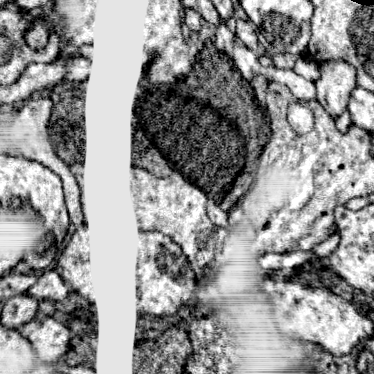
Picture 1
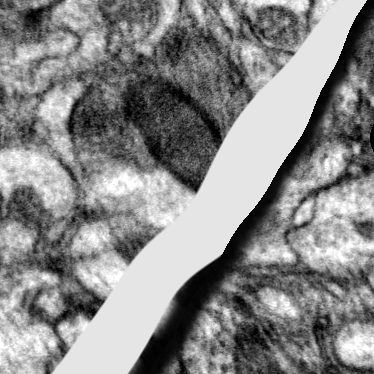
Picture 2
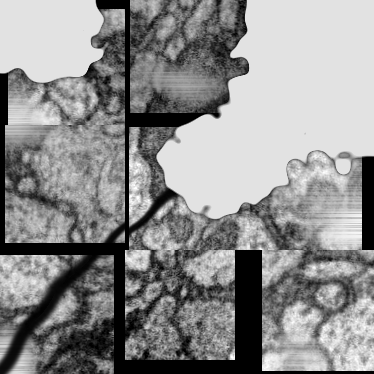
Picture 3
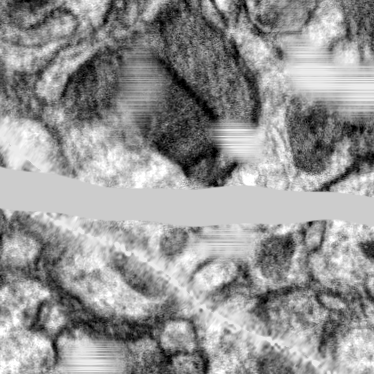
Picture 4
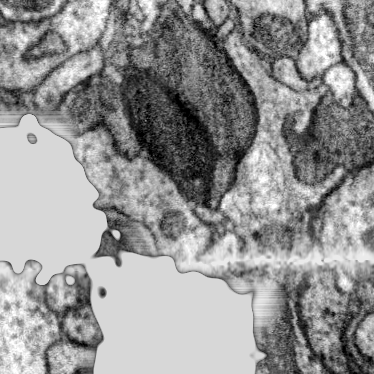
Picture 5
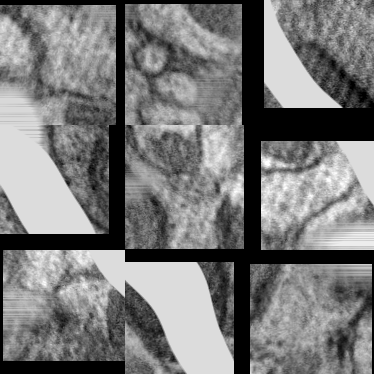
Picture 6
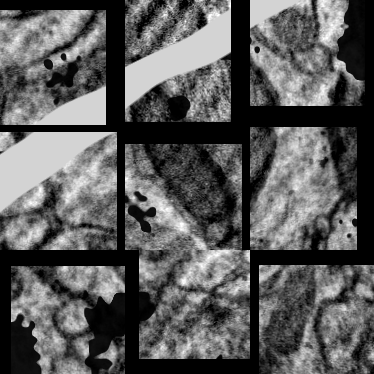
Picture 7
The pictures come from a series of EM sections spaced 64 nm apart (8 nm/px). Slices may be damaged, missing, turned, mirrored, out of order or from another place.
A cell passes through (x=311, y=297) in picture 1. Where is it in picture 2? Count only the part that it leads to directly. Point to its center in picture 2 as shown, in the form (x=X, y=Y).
(x=277, y=301)

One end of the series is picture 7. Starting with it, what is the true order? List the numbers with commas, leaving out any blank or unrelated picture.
7, 6, 5, 4, 2, 3, 1

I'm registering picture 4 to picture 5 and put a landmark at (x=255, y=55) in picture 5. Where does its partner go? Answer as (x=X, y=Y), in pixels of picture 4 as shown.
(x=261, y=37)

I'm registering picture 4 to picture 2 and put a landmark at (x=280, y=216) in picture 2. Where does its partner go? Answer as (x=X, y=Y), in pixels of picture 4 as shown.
(x=292, y=241)

